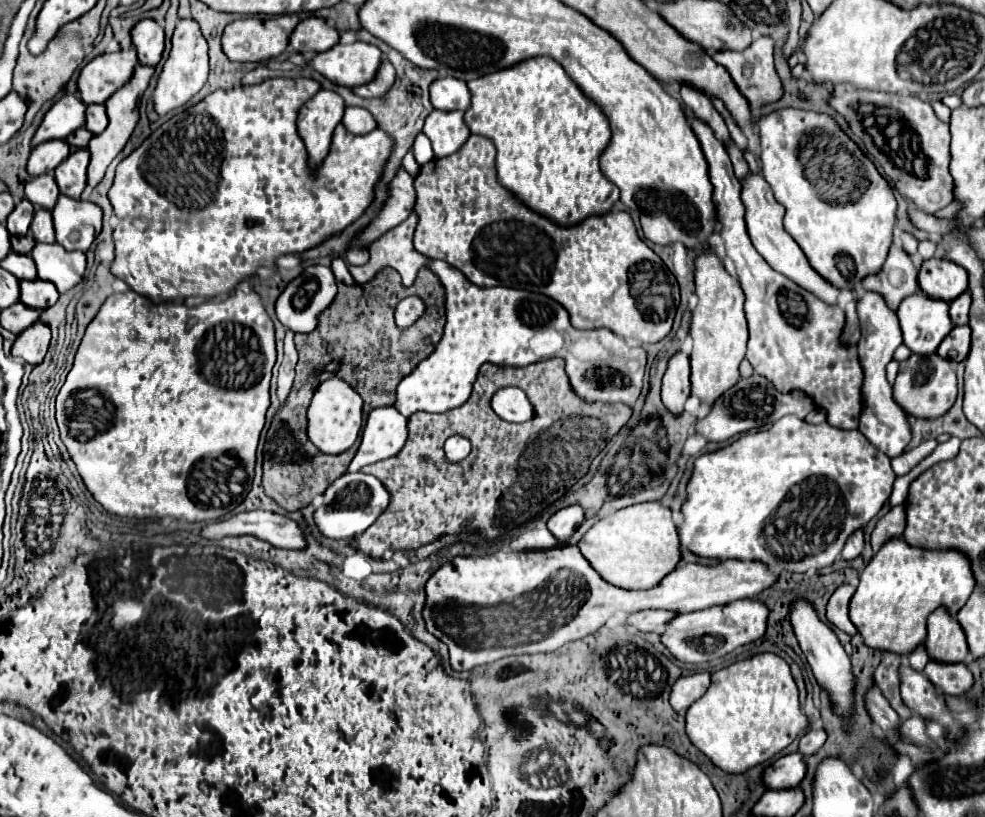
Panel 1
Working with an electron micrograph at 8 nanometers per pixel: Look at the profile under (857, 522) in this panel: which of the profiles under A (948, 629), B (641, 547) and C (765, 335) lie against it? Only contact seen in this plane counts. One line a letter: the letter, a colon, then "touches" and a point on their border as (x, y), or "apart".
A: apart
B: touches (678, 536)
C: touches (840, 428)

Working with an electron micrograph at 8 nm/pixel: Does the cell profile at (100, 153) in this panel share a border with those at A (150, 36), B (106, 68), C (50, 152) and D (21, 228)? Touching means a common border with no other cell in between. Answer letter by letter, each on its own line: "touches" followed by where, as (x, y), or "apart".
A: touches (145, 64)
B: touches (122, 85)
C: apart
D: apart

